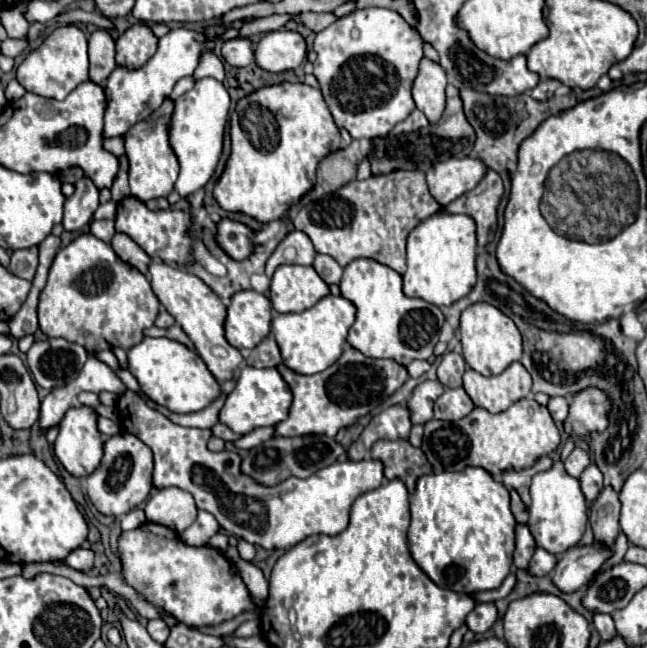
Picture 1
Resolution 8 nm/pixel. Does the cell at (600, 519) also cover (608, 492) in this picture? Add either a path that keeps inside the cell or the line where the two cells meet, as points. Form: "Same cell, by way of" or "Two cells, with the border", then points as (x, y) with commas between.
Same cell, by way of (600, 506)

